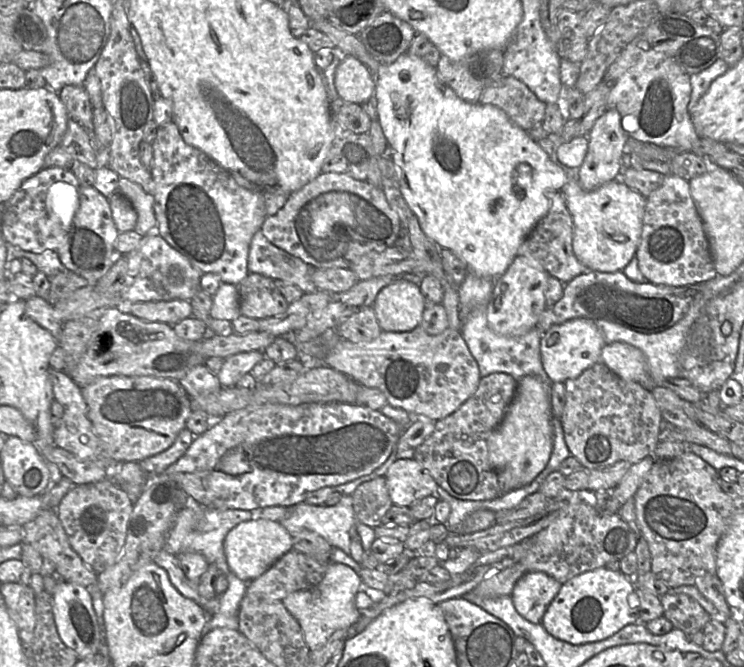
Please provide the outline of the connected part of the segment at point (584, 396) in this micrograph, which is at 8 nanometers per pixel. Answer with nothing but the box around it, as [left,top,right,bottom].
[560,362,662,469]

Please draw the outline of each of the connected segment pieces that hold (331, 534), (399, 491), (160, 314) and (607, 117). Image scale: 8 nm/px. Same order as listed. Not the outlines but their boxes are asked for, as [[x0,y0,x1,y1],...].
[[279,495,376,555],[386,459,438,507],[123,300,193,326],[579,108,628,191]]

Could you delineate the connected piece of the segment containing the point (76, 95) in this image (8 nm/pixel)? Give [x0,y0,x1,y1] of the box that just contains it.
[58,85,94,131]

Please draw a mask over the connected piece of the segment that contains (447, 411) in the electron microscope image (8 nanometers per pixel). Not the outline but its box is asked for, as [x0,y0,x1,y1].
[323,325,481,421]

